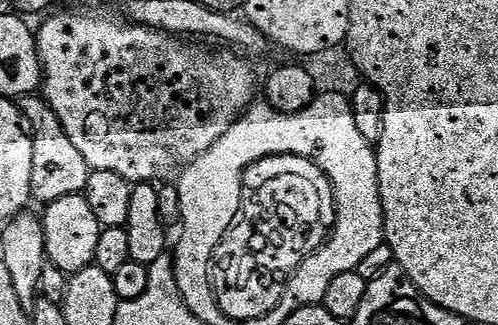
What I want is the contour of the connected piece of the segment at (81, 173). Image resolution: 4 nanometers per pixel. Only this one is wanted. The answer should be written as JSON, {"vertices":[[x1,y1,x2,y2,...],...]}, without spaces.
{"vertices":[[40,95,20,97,19,107,33,131,33,154,31,156,31,194,36,203,47,206,59,198,80,196,87,186,90,168,87,158,79,154,78,148,67,138,67,130,63,130,63,122,51,110,49,103]]}

